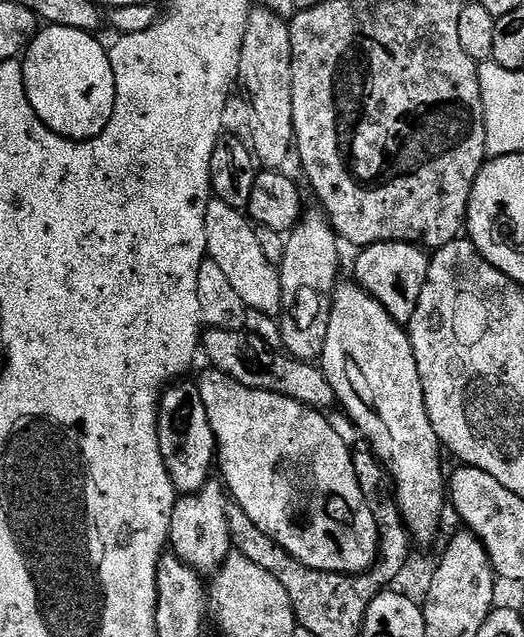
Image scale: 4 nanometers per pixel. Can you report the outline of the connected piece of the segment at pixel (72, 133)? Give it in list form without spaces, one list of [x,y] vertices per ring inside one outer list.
[[[46,25],[34,34],[33,41],[26,46],[22,63],[22,85],[28,95],[28,103],[32,103],[32,111],[53,133],[67,137],[69,141],[90,141],[104,127],[108,127],[108,119],[112,119],[112,111],[116,107],[116,80],[109,62],[107,46],[98,42],[93,33],[85,33],[72,27]]]

